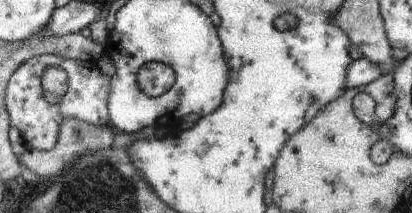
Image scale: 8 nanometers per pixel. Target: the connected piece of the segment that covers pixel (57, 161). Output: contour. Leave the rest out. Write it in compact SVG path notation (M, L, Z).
M65 117L60 124L58 139L55 146L50 151L38 151L35 149L24 149L21 154L17 155L19 164L29 168L31 172L49 180L57 174L61 174L71 162L75 162L75 156L79 158L85 152L100 151L102 148L109 148L113 142L113 135L117 130L111 125L105 128L96 128L87 123L83 123L75 117Z

